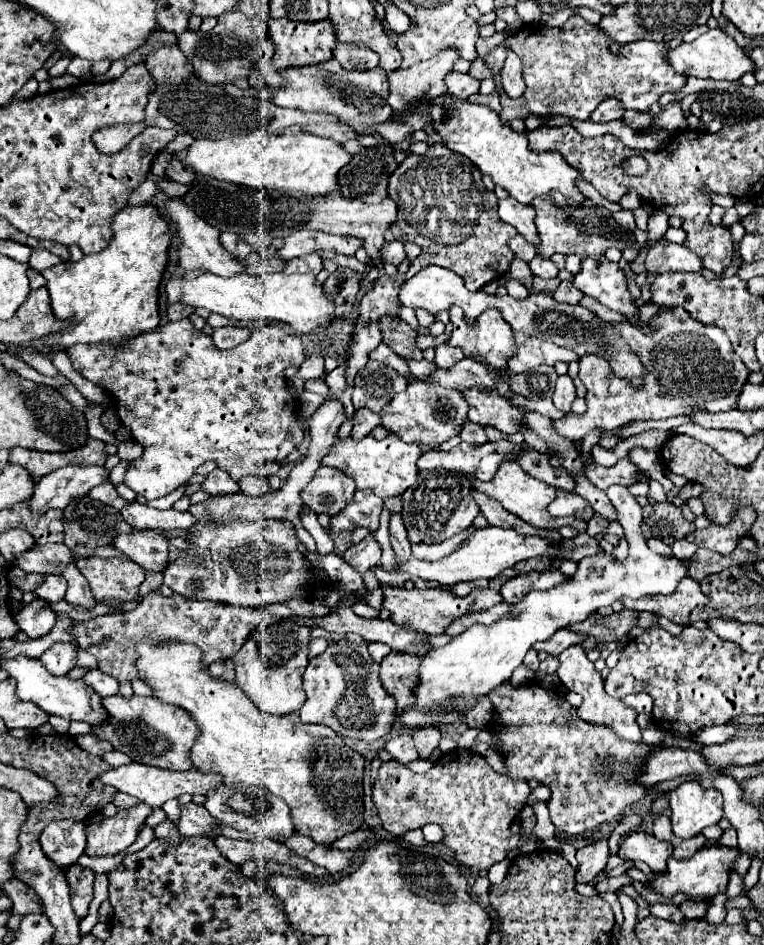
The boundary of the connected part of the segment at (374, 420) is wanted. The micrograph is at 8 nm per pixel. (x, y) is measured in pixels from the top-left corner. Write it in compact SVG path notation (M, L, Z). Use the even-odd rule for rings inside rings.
M357 409L355 415L353 415L353 431L351 431L351 435L355 439L361 439L363 435L369 435L377 425L379 425L379 413Z

